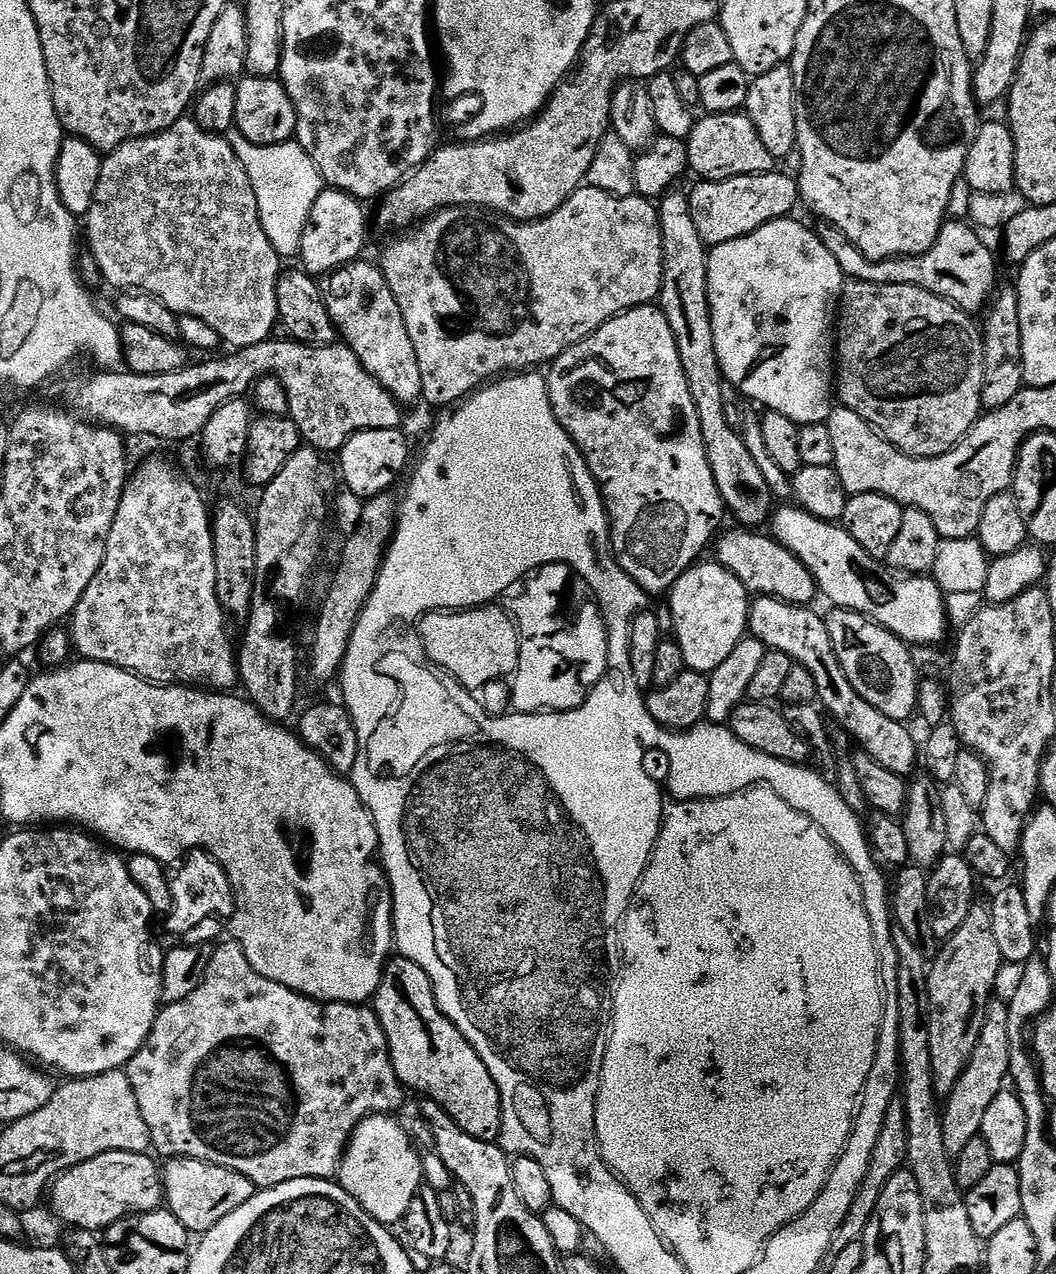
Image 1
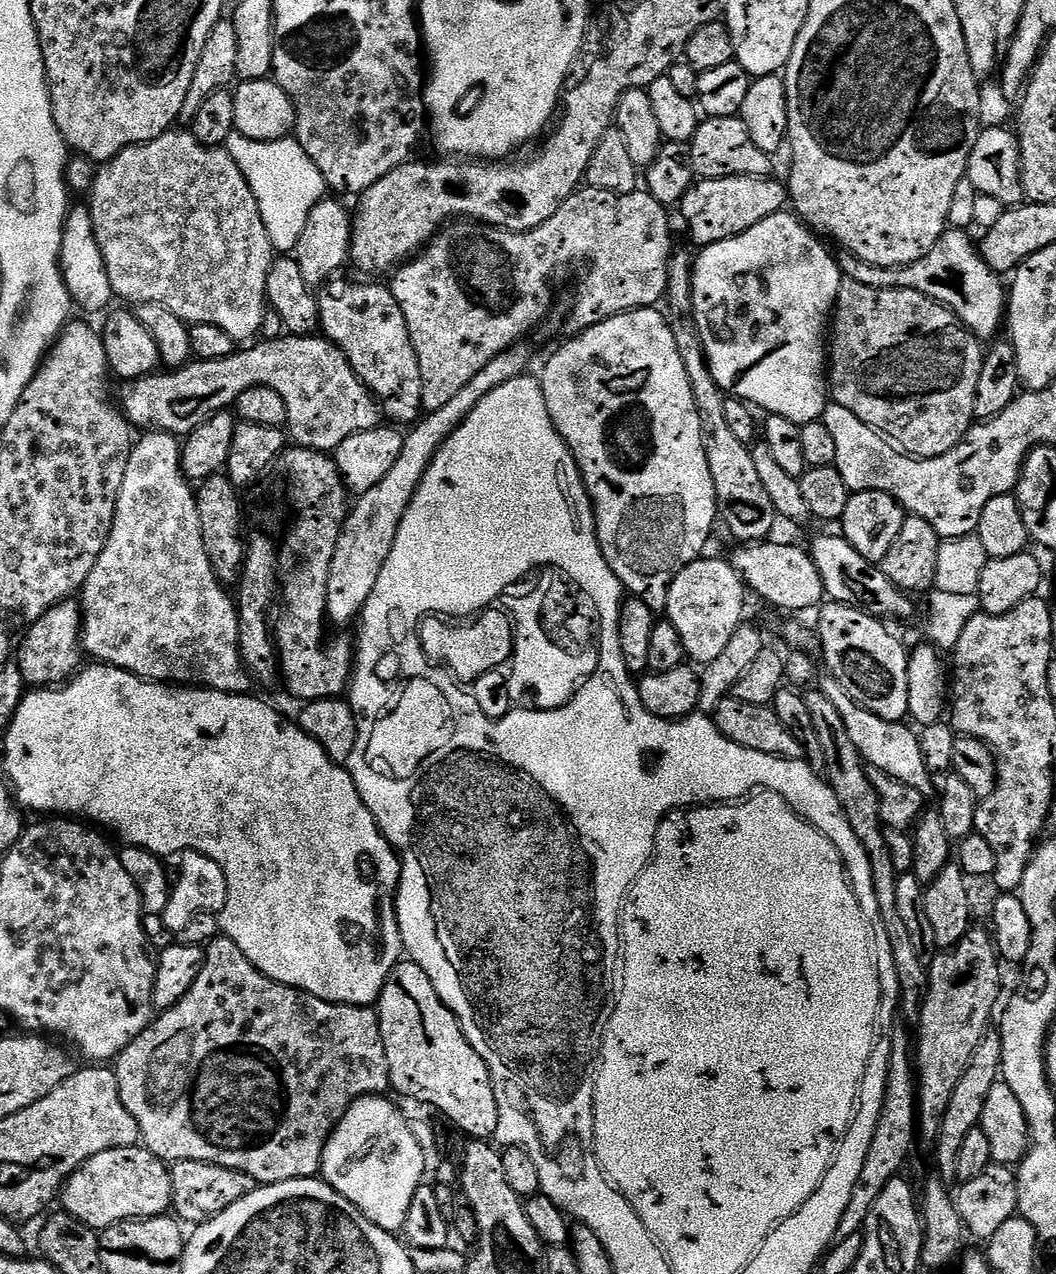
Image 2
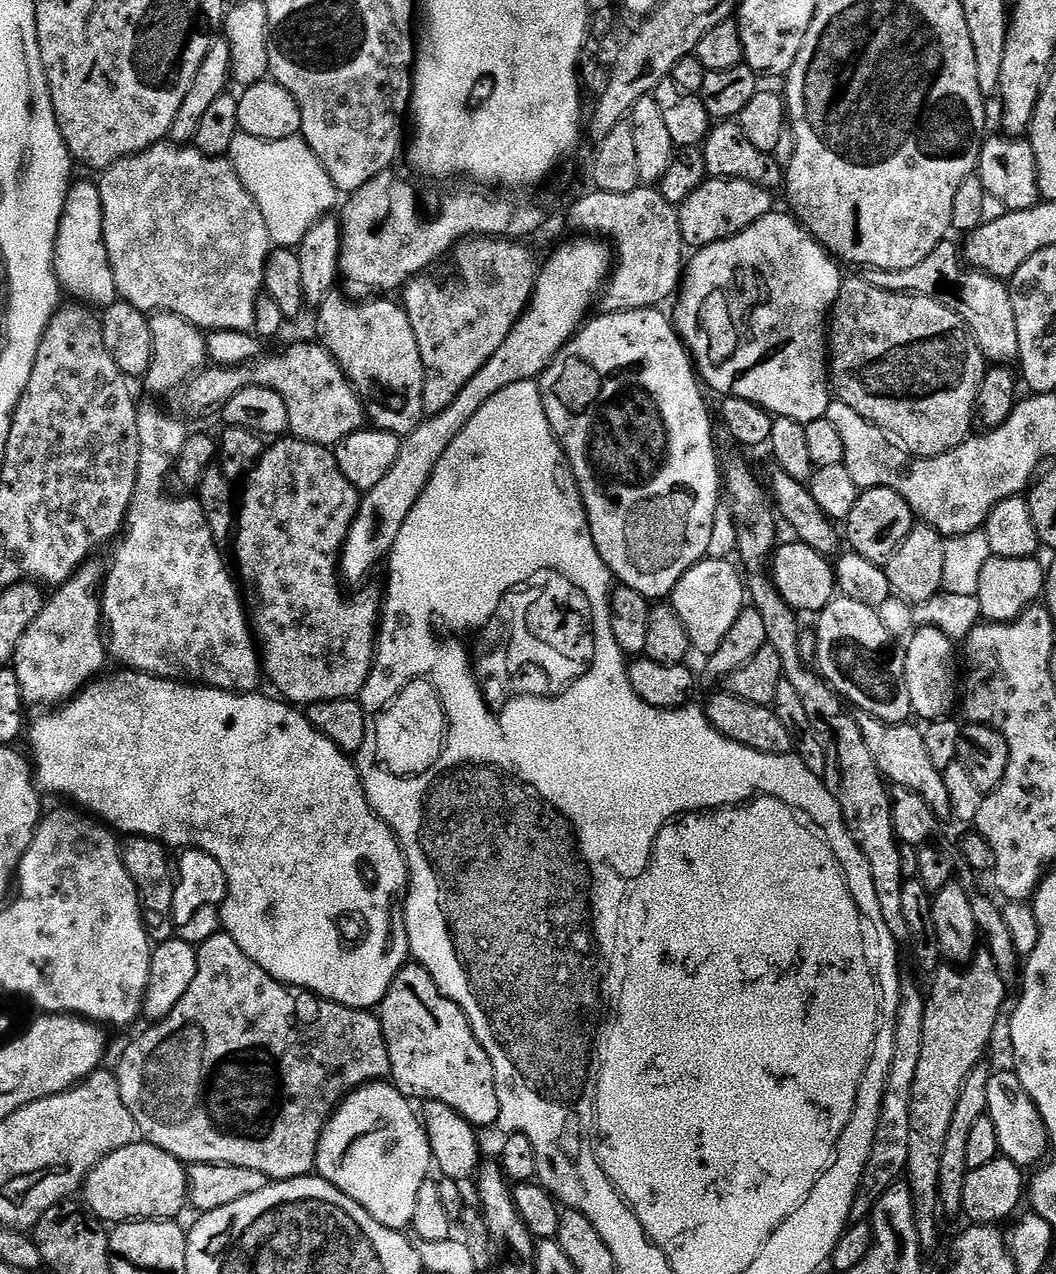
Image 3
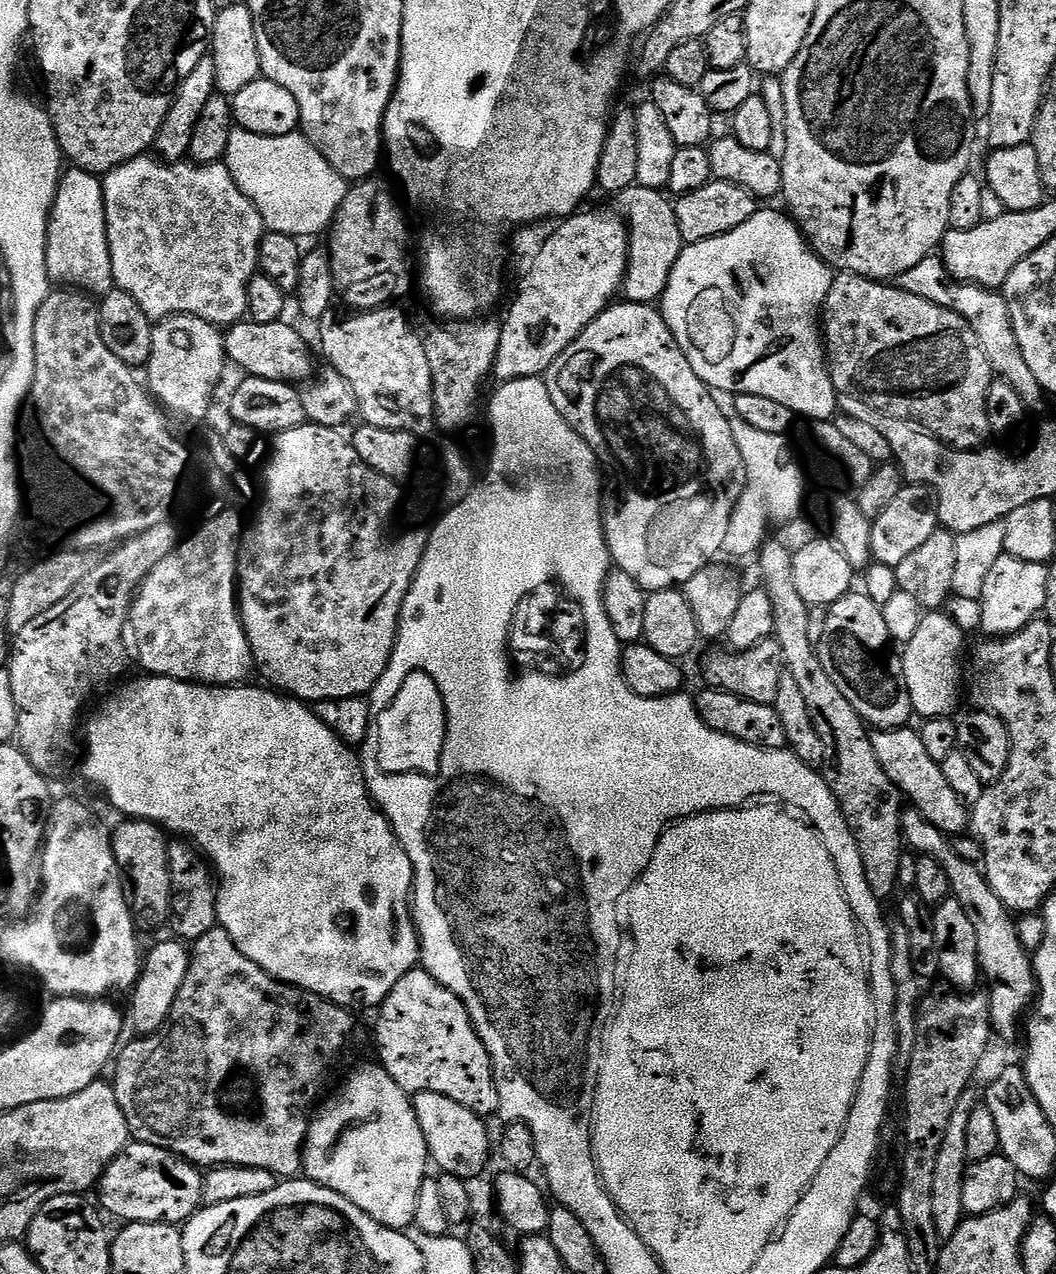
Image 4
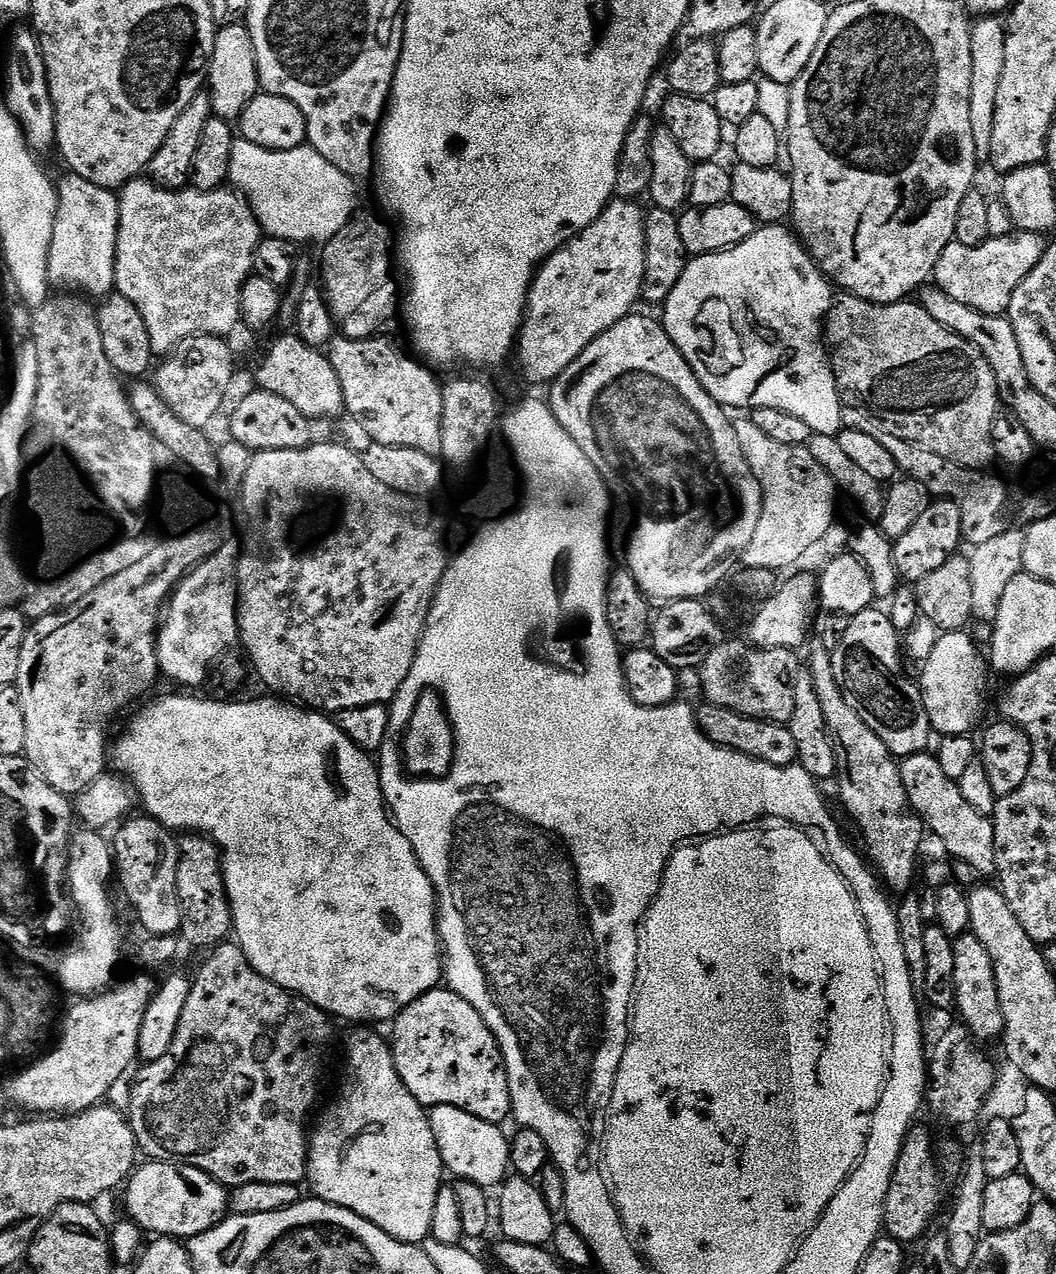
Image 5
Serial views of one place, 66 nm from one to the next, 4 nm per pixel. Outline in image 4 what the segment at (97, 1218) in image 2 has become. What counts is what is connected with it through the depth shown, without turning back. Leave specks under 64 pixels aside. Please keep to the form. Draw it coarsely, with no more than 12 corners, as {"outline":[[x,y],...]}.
{"outline":[[132,1142],[101,1176],[120,1222],[180,1226],[204,1204],[197,1165]]}

